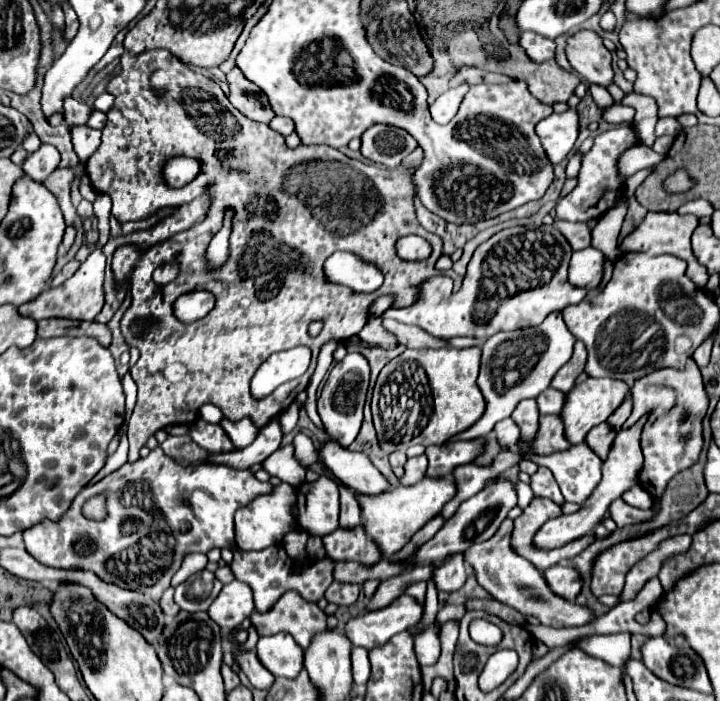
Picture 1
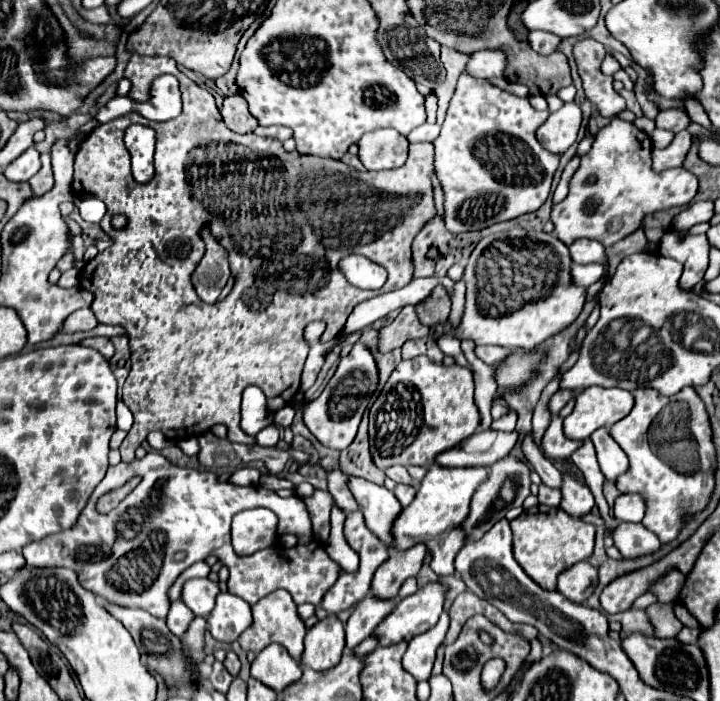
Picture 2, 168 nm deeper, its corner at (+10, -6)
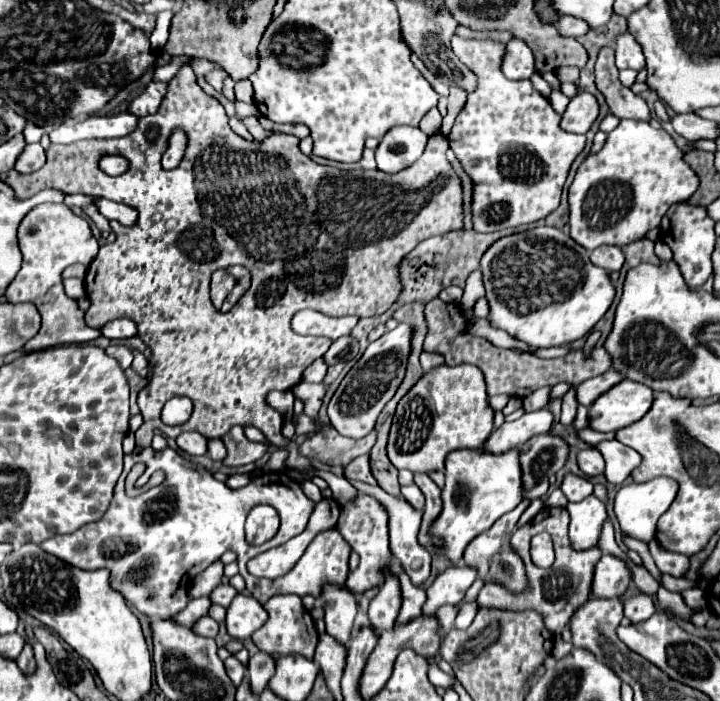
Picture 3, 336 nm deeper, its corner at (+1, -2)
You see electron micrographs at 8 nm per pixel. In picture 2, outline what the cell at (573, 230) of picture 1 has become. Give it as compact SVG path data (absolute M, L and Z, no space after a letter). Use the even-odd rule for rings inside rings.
M585 239L585 241L575 241L571 247L571 257L575 263L579 265L587 265L587 263L605 263L607 255L605 255L605 247L599 241L593 239Z

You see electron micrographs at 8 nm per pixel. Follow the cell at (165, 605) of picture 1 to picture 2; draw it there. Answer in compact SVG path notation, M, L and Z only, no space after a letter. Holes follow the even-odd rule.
M175 601L173 609L169 611L169 617L167 617L167 627L173 631L174 635L181 637L181 633L185 633L189 627L189 621L193 621L195 615L191 613L191 609L187 609L187 605L183 601Z

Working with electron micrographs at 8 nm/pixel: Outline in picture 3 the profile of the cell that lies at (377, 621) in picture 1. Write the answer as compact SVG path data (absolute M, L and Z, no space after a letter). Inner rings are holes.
M448 567L426 589L426 603L422 607L422 615L434 615L436 609L440 609L442 605L458 605L476 577L478 575L472 567Z

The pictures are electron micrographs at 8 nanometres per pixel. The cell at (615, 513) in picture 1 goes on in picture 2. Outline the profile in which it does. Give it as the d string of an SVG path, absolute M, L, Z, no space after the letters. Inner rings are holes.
M619 523L619 527L613 533L613 541L615 541L615 547L627 559L653 555L661 549L657 535L645 529L641 523Z

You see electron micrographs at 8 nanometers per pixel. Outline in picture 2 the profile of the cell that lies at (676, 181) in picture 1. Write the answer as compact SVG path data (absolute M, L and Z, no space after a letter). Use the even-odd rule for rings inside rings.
M619 117L611 119L597 135L591 151L583 155L579 169L569 181L569 195L553 205L551 221L557 237L571 245L581 237L601 241L605 247L629 237L641 225L645 215L687 205L697 193L697 177L687 169L655 173L651 167L651 139ZM595 177L593 183L587 179Z

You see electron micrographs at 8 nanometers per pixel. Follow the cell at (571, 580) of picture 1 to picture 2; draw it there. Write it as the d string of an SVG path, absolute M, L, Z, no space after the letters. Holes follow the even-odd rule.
M581 561L559 575L557 591L561 591L567 599L575 603L583 603L597 583L599 583L597 567L593 567L589 561Z

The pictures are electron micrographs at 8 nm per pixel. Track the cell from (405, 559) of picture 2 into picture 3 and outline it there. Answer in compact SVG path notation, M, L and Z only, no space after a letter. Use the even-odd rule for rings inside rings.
M390 575L384 585L380 587L378 595L370 601L370 625L378 629L392 629L396 623L396 615L402 603L402 591L400 591L400 581L398 575Z

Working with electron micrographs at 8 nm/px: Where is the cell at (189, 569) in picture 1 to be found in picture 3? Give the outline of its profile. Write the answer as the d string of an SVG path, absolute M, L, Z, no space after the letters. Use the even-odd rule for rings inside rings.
M214 561L210 567L206 567L202 573L198 573L192 579L192 587L190 587L190 597L204 597L210 593L210 589L214 589L224 575L224 565L222 561Z

